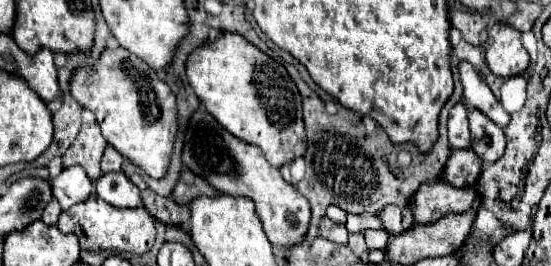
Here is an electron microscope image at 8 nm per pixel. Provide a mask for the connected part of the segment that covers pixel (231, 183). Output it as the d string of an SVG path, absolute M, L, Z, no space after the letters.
M205 108L195 110L189 118L181 160L185 168L205 178L215 190L231 196L251 198L271 244L293 246L299 244L307 234L311 208L305 196L301 196L295 186L281 178L279 170L265 160L263 152L257 146L231 136Z

